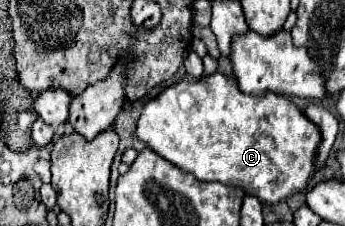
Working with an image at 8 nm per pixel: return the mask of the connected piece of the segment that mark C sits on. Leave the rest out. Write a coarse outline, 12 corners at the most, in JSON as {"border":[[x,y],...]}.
{"border":[[222,73],[166,87],[136,135],[266,203],[306,189],[318,127]]}

